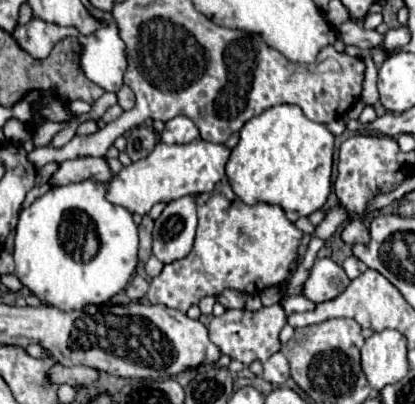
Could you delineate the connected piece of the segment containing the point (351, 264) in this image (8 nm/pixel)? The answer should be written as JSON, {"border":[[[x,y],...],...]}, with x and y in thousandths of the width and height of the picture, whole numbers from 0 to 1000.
{"border":[[[841,634],[841,639],[827,649],[827,668],[831,668],[831,678],[836,678],[846,693],[855,693],[860,683],[870,683],[870,678],[884,668],[884,658],[880,658],[875,649],[865,649],[855,634]]]}

